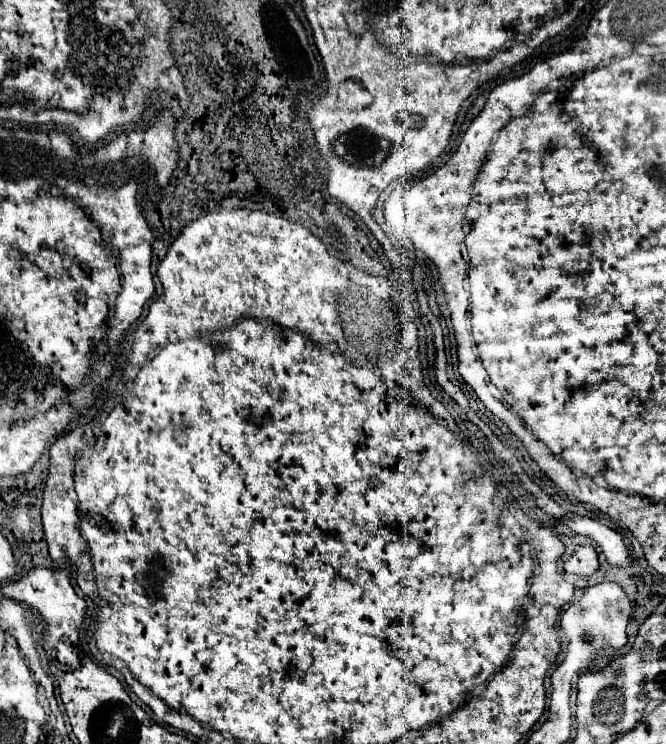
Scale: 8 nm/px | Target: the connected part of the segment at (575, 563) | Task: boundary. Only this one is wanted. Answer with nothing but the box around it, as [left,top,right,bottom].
[564,546,600,576]

